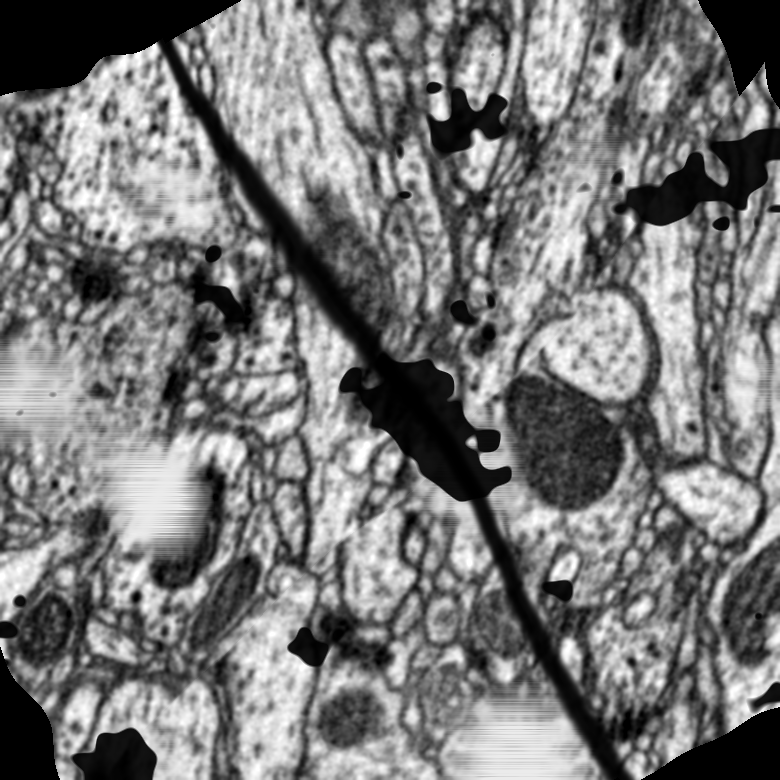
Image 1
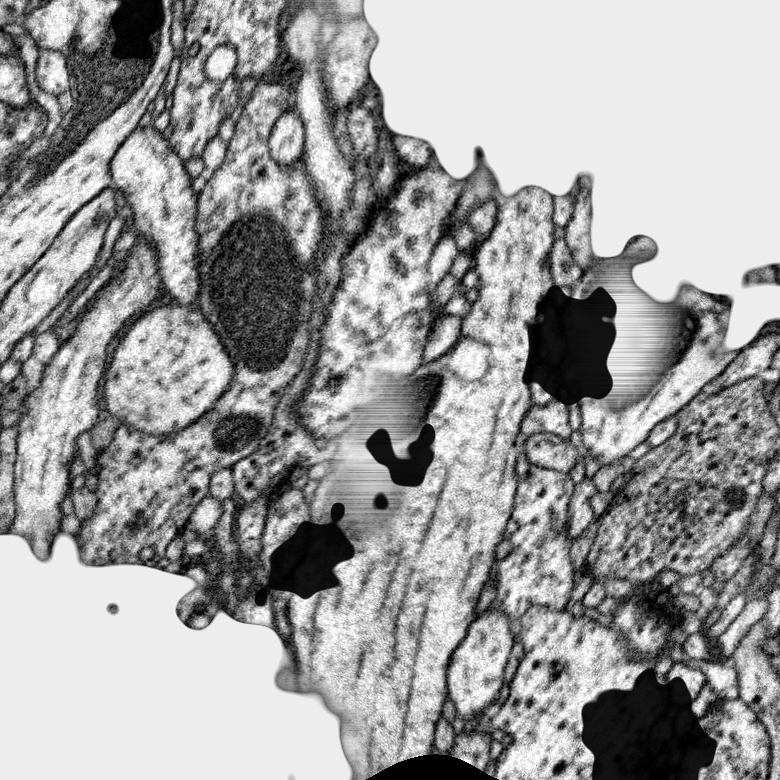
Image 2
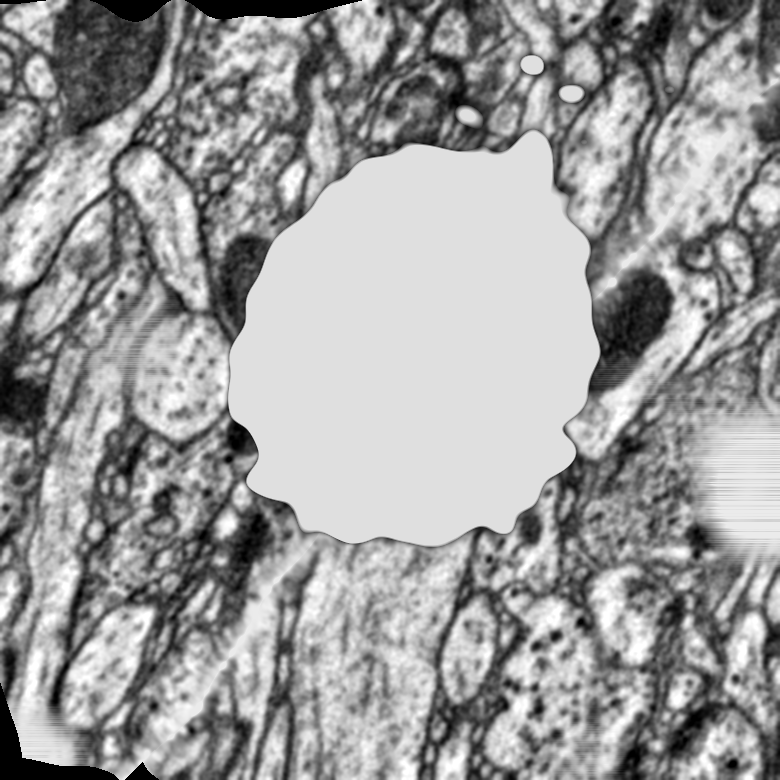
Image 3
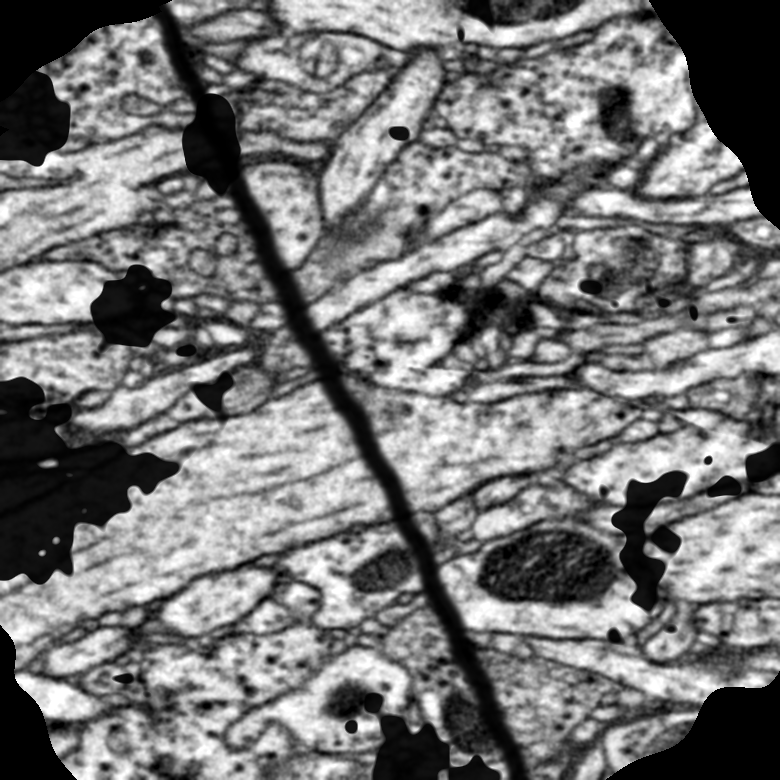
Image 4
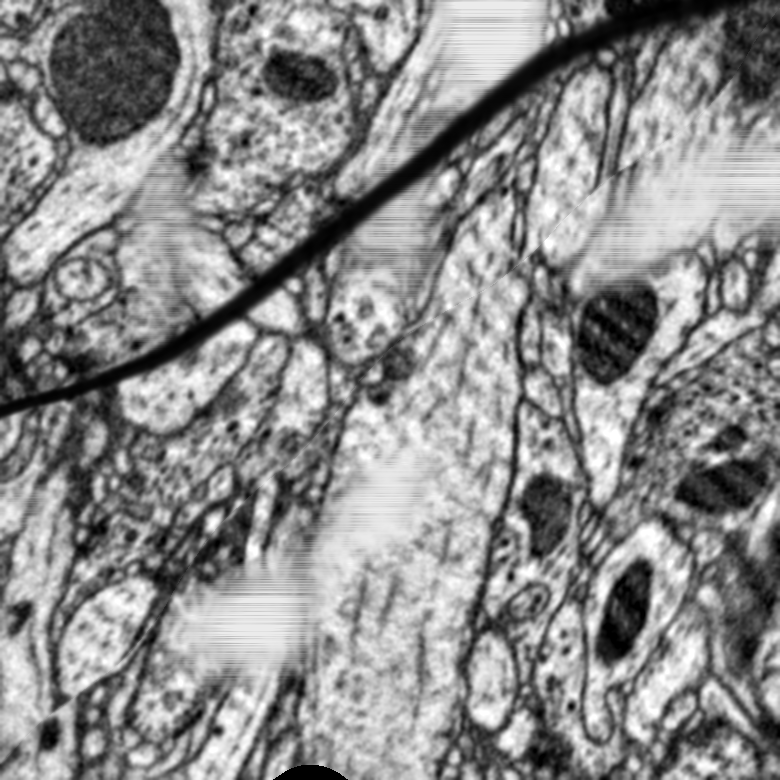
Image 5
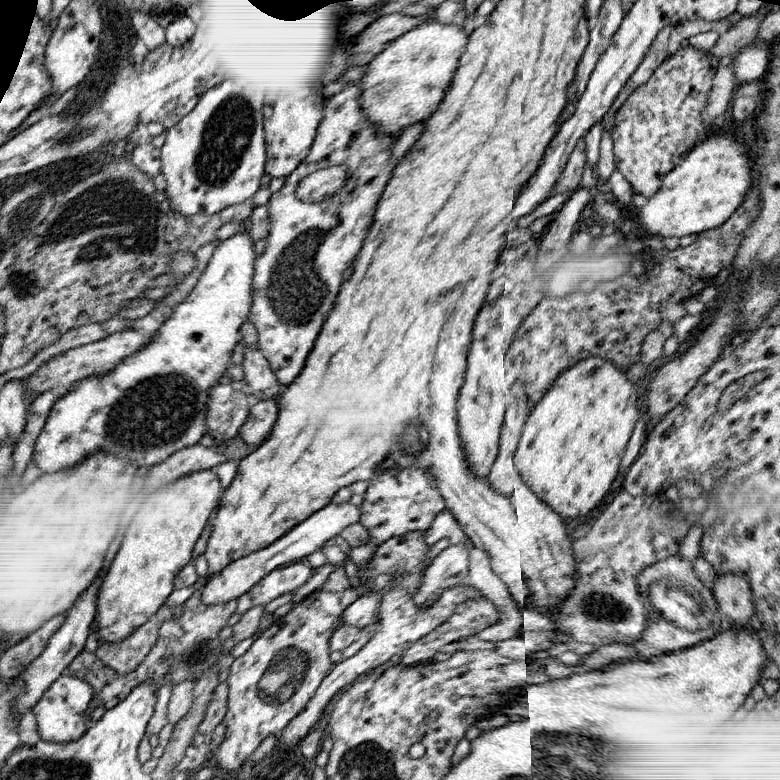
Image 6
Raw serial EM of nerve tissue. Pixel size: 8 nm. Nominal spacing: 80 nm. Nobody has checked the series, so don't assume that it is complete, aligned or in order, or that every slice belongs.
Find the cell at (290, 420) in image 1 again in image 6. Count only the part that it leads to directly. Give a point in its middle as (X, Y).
(311, 247)

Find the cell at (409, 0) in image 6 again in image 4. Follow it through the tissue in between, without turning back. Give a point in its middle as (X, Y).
(103, 679)

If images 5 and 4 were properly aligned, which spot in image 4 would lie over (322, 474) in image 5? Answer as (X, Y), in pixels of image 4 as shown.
(290, 387)

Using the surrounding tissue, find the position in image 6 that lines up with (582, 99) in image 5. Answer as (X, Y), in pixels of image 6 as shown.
(118, 624)

